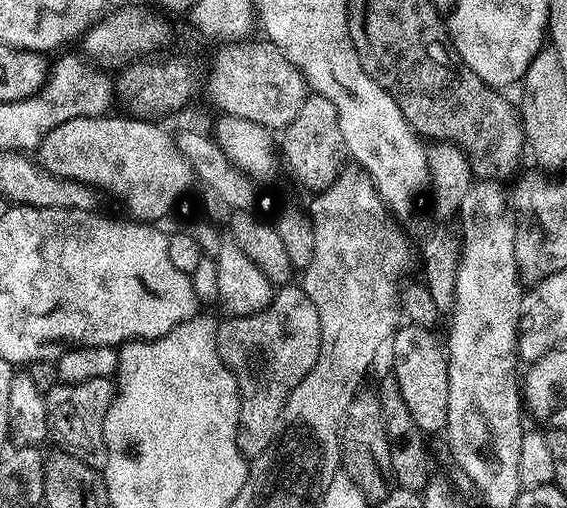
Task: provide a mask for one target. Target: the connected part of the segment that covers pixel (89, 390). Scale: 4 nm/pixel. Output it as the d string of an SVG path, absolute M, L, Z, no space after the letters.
M95 379L94 381L82 381L81 383L57 382L45 394L46 413L48 414L48 426L53 436L60 438L60 443L67 454L78 457L90 469L103 472L106 465L106 437L104 426L106 425L106 413L112 404L112 398L116 396L116 385L112 379Z

